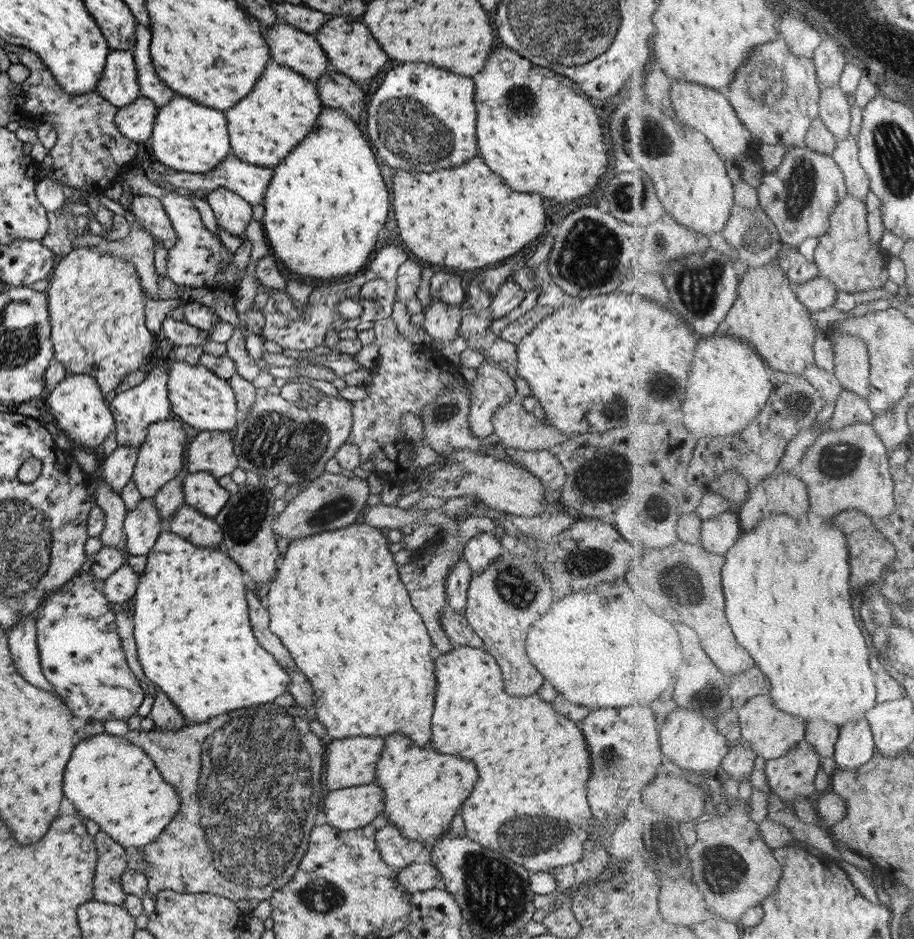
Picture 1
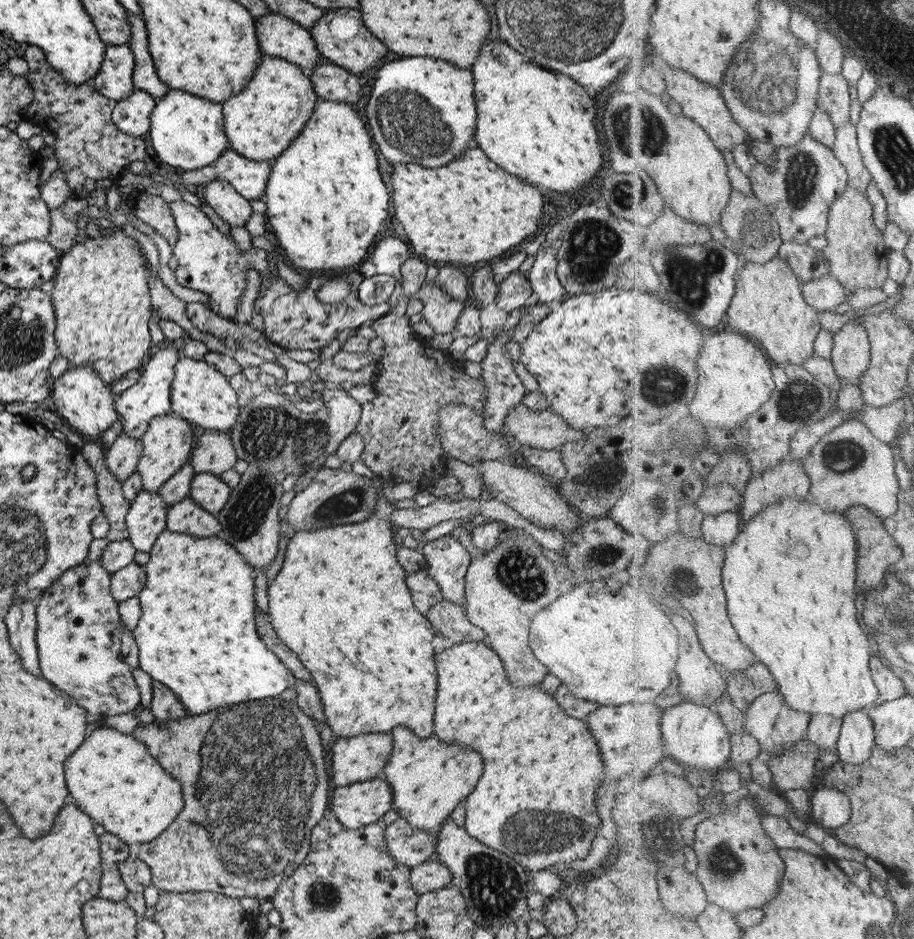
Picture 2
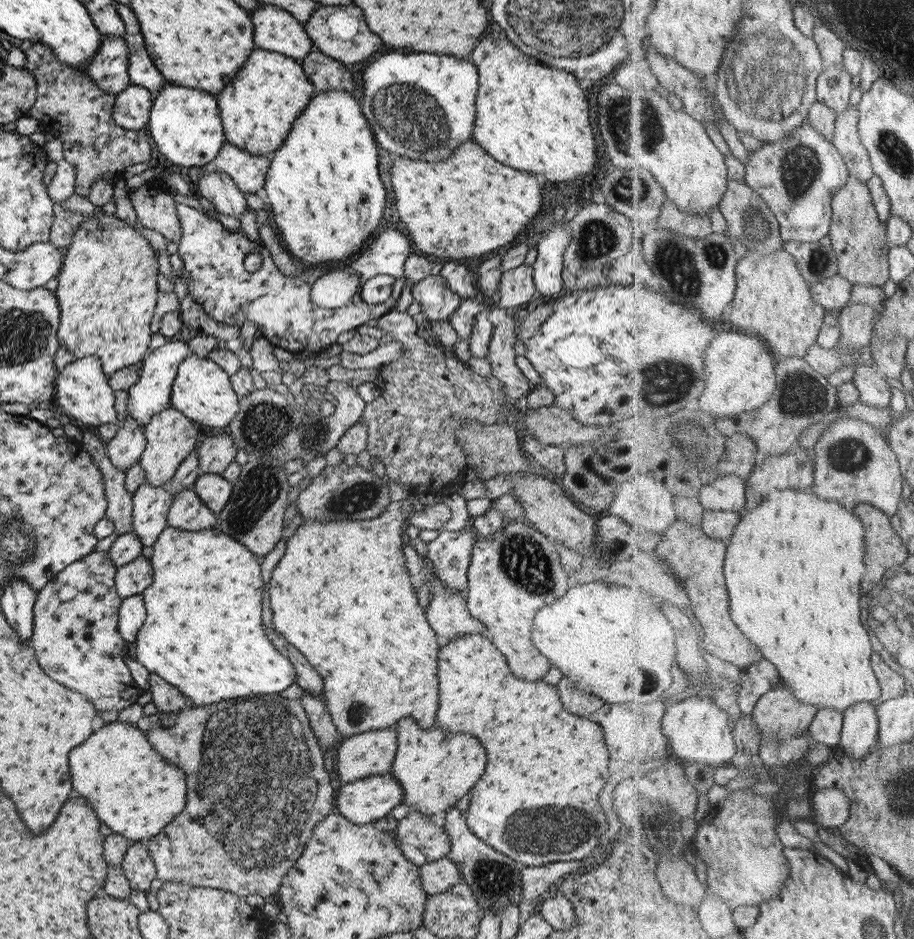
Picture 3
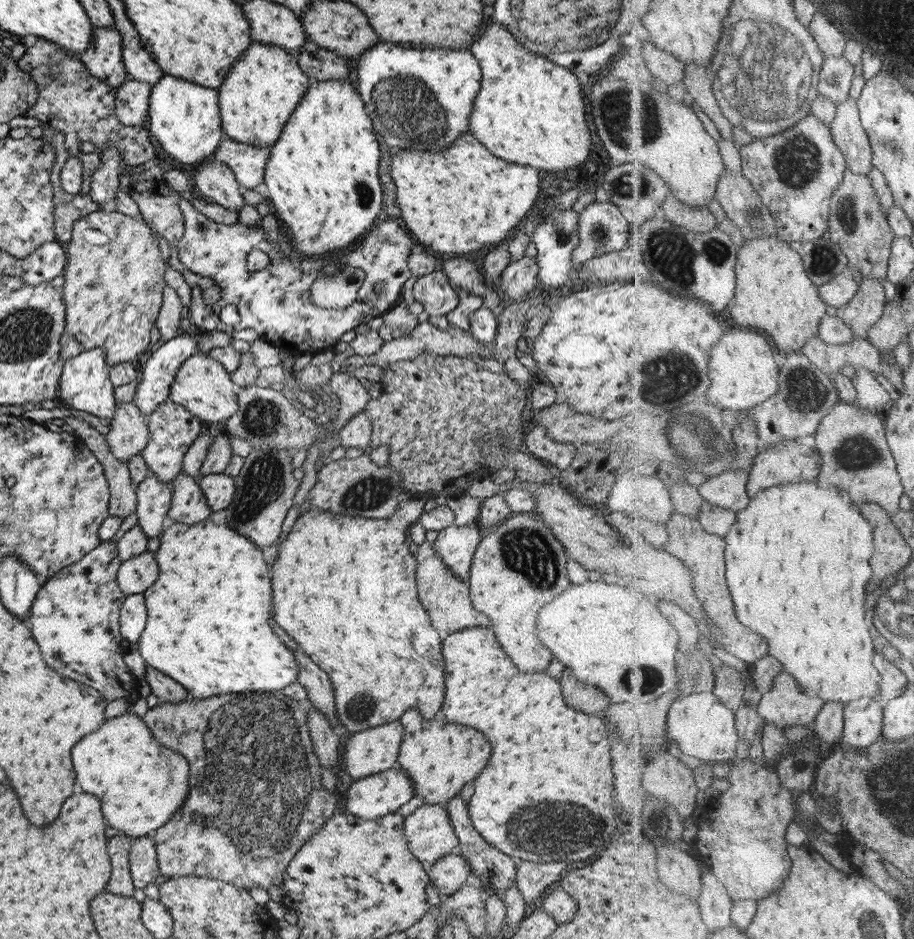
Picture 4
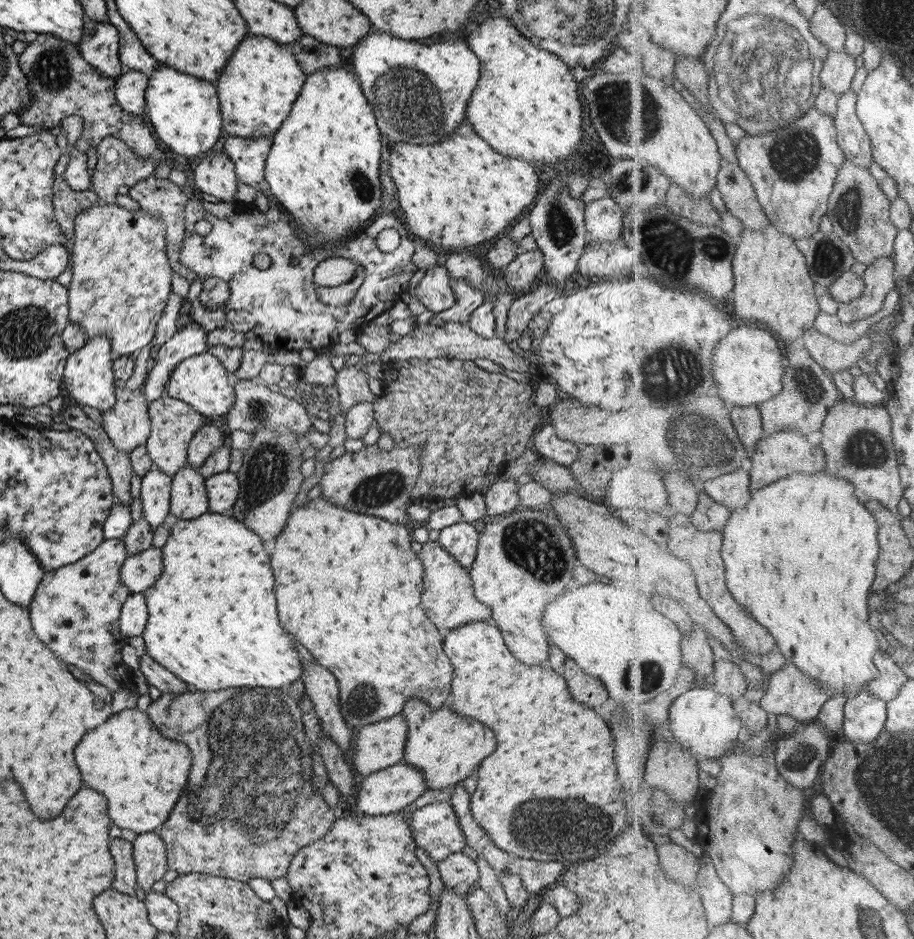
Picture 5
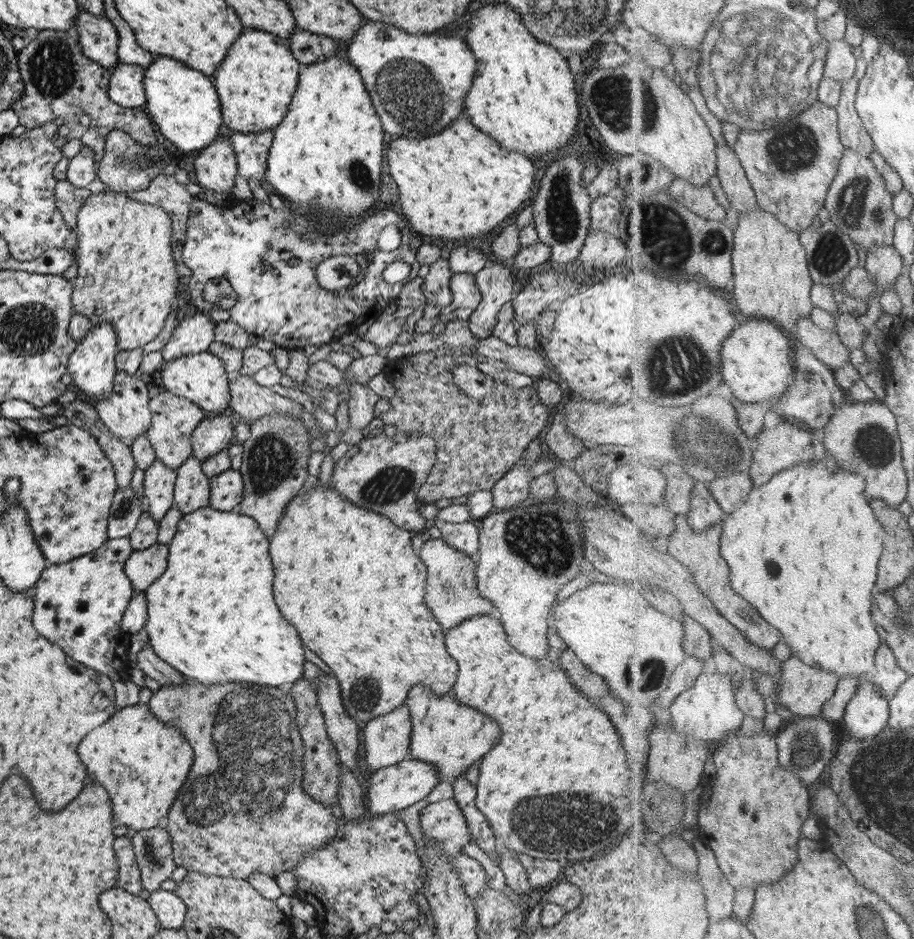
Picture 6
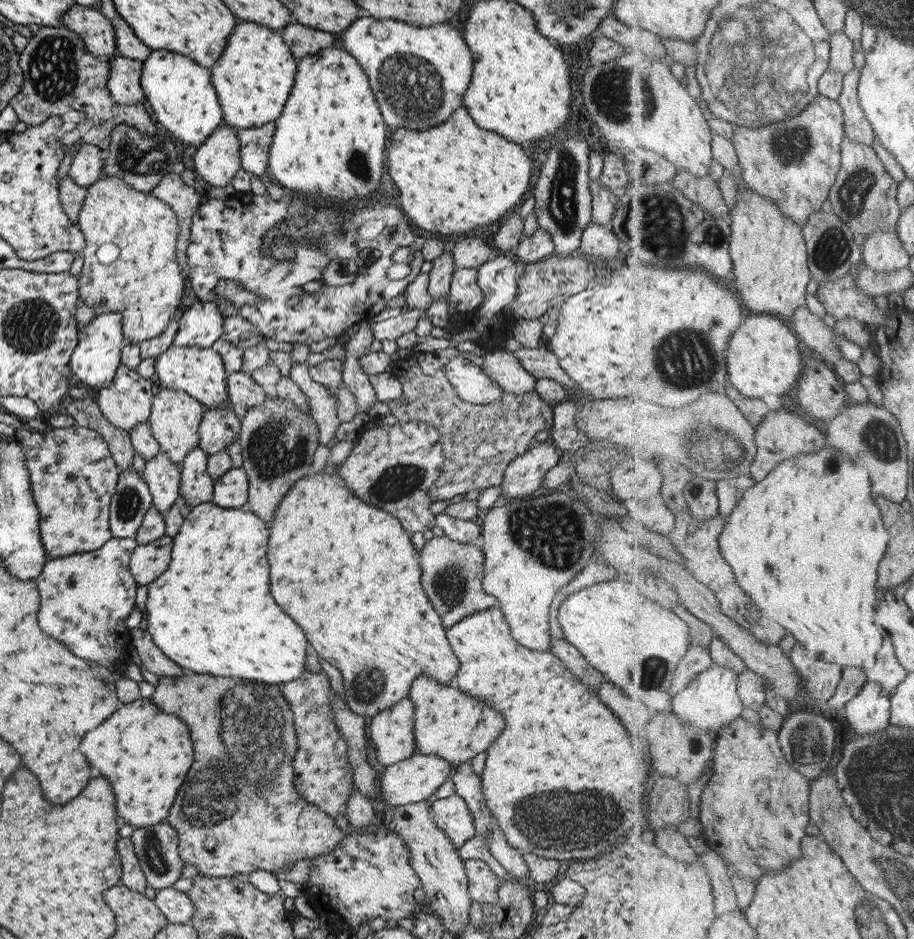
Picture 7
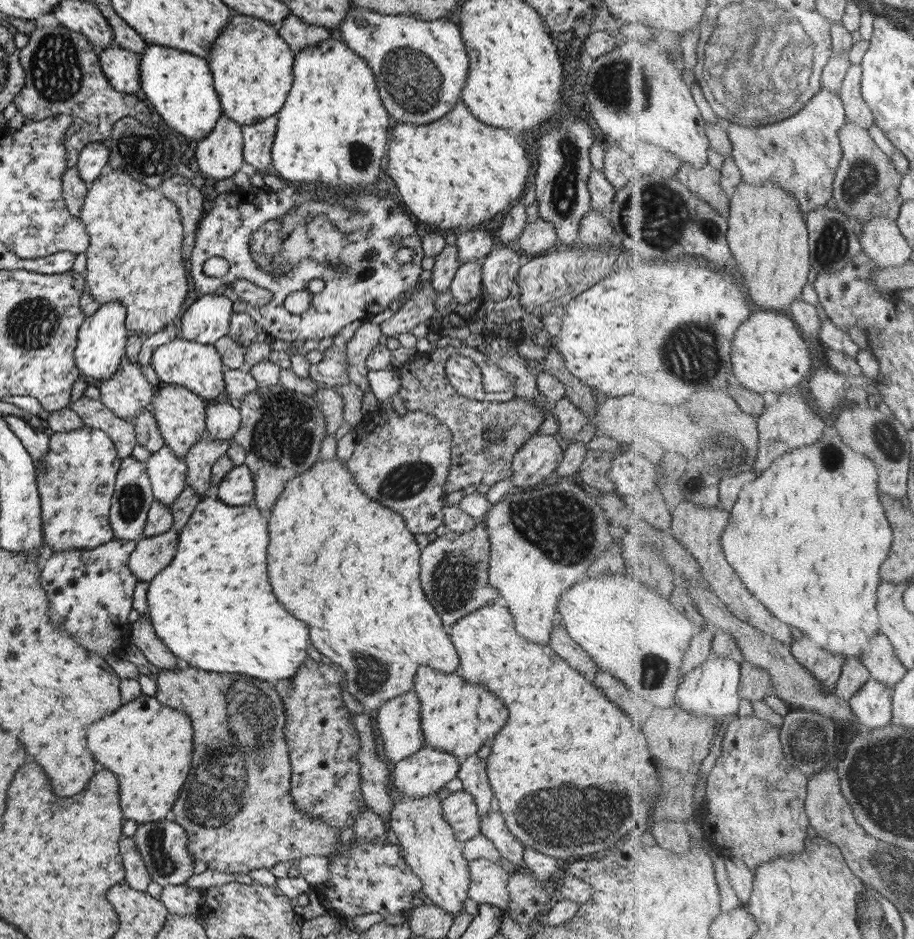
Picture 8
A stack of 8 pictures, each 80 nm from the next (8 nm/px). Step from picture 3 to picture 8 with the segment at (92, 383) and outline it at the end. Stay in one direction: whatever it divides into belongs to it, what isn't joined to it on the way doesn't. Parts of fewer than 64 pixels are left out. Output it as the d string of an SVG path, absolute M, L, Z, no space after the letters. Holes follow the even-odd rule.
M110 301L98 306L98 309L86 316L76 334L76 345L73 351L75 366L81 378L91 378L101 382L109 380L124 355L124 348L129 334L124 327L126 308L117 301Z

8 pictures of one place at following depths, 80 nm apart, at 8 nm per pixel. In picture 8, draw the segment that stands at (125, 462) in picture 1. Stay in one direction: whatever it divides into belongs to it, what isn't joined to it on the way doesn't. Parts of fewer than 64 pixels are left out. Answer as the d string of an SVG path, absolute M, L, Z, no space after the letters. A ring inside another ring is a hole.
M125 354L121 357L115 373L109 377L109 380L101 382L99 387L99 402L103 404L111 414L120 419L129 420L137 414L141 414L141 410L145 410L151 405L152 396L155 394L156 388L152 386L142 374L137 363L132 363Z

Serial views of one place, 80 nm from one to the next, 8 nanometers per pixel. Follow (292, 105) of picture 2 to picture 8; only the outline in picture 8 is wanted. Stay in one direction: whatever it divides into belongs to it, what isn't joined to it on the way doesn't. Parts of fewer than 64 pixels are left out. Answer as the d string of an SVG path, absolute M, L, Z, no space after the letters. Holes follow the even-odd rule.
M232 13L211 46L206 63L222 113L240 126L255 124L277 114L292 81L294 54L268 22Z

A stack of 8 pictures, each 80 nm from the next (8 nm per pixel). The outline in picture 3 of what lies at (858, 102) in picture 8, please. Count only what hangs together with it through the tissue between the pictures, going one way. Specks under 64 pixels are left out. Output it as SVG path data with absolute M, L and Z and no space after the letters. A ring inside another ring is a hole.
M849 105L846 111L836 115L834 143L844 156L851 177L859 177L863 182L874 175L869 149L862 143L860 128L860 108Z

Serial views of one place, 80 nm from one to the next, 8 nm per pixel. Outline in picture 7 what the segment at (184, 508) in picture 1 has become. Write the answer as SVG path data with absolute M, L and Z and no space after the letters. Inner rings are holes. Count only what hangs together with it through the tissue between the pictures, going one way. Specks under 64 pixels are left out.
M191 448L183 457L178 494L193 508L198 504L207 502L212 497L213 481L207 474L207 457L199 448Z

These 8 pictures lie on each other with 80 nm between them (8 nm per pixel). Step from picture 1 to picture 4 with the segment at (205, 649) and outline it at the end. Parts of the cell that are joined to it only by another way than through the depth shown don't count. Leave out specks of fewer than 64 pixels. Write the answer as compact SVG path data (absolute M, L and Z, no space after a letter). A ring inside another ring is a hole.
M203 520L199 524L185 525L178 522L171 524L160 535L159 546L154 552L155 560L159 569L157 578L151 586L148 586L142 593L144 605L146 606L146 621L144 629L137 640L137 650L143 660L149 665L179 683L193 699L209 698L209 696L219 696L219 694L231 694L245 691L278 691L296 680L298 666L293 658L293 653L283 644L281 640L273 634L269 626L269 614L271 614L271 584L269 584L269 574L267 566L261 558L261 552L245 540L245 536L239 536L236 530L225 524L213 524L211 520Z

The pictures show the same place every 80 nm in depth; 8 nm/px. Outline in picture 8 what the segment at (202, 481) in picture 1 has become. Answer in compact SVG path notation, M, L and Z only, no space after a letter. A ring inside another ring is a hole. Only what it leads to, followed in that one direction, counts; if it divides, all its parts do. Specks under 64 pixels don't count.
M243 465L234 467L219 481L212 494L223 504L243 506L252 503L254 482L251 471Z

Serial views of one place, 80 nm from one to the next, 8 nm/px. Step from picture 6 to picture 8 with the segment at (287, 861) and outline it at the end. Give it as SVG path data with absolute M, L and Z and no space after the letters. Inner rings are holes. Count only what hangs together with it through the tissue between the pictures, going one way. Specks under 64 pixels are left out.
M189 665L185 668L175 667L170 671L159 671L154 677L156 691L152 697L162 705L187 714L193 728L191 776L187 776L169 815L171 820L184 828L188 836L187 854L195 862L201 860L207 864L207 868L220 873L255 874L261 868L269 871L278 863L307 856L327 857L339 850L341 844L337 831L322 820L299 812L292 803L290 758L284 740L286 715L273 684L249 678L247 684L241 682L235 690L229 690L229 686L237 680L237 674L215 674Z

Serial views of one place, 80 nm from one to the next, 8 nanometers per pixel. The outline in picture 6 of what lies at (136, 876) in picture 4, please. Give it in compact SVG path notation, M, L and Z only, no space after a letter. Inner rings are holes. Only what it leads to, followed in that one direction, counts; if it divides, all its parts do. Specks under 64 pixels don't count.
M163 825L135 831L130 843L139 870L141 889L149 893L160 889L159 885L175 870L168 832Z

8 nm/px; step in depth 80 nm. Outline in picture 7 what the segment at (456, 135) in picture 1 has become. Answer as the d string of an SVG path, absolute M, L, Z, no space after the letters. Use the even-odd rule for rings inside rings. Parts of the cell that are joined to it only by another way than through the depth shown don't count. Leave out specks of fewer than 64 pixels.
M359 14L342 33L343 48L363 68L383 122L391 131L399 127L428 129L443 122L457 107L462 106L462 94L469 84L473 61L462 36L453 26L443 22L429 28L415 28L401 20L373 20L371 16Z

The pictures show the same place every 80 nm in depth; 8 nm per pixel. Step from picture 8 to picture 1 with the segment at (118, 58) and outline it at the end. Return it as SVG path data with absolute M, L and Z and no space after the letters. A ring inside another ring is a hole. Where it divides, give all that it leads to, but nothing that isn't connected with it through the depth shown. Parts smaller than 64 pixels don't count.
M139 95L133 102L117 107L113 120L118 131L134 143L149 138L154 123L156 106L146 96Z

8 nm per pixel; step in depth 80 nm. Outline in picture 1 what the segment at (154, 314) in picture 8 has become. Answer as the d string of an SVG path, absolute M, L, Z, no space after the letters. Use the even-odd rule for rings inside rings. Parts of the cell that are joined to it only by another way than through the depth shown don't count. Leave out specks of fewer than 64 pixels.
M94 246L71 249L55 261L45 293L53 359L63 365L67 376L87 374L93 377L99 392L110 397L125 376L137 371L143 358L148 358L153 343L157 340L143 325L144 292L135 265L127 259L95 249Z

